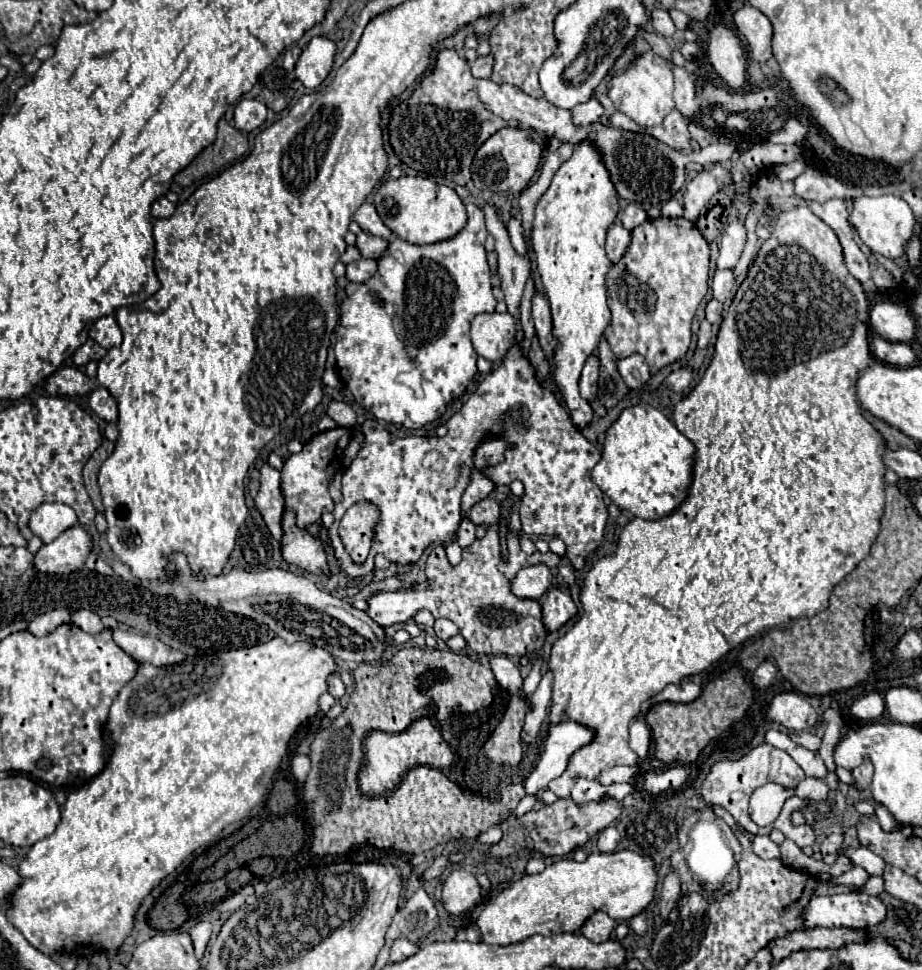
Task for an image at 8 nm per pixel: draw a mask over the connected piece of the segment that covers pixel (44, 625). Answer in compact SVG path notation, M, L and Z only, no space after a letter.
M67 608L51 610L51 612L45 612L45 614L35 616L35 618L29 622L27 630L29 630L33 636L43 638L43 636L51 634L57 626L61 626L61 624L65 624L65 622L69 622L69 610L67 610Z

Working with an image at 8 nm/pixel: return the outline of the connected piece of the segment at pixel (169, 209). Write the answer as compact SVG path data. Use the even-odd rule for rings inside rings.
M159 198L153 202L151 214L153 218L169 218L175 212L175 204L171 204L167 198Z

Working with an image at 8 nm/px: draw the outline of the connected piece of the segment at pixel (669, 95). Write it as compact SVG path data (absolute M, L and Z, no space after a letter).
M653 50L637 54L633 58L633 62L623 72L613 76L607 96L615 104L615 110L627 114L641 128L659 126L663 122L663 118L675 108L675 102L673 102L673 64L669 60L657 56Z

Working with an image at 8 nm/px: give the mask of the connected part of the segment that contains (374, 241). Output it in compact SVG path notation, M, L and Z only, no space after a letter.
M365 232L357 234L357 248L361 250L363 258L379 260L381 254L385 252L385 246L389 246L389 240L385 240L385 238L377 238L377 236L365 234Z

